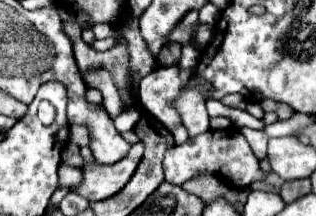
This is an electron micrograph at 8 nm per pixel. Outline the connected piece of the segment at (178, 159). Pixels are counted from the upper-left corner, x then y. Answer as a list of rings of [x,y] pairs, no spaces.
[[[236,128],[208,130],[204,134],[198,134],[196,138],[188,138],[184,144],[168,148],[164,154],[164,174],[166,174],[166,182],[170,184],[184,184],[200,174],[210,174],[216,178],[218,176],[228,178],[236,188],[248,188],[256,180],[268,180],[270,184],[278,186],[278,176],[274,172],[266,176],[258,168],[258,158],[252,154],[250,144]]]

